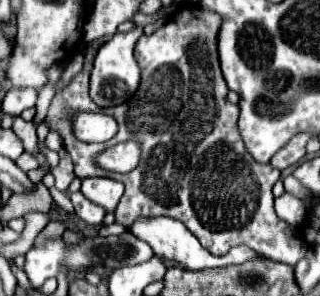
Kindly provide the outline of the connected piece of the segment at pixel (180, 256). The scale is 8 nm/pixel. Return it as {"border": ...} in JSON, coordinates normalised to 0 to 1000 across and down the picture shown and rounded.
{"border":[[[506,730],[444,736],[444,743],[419,750],[406,777],[419,777],[419,797],[431,797],[438,811],[456,811],[481,838],[488,865],[500,865],[506,878],[550,885],[581,912],[644,912],[644,905],[681,905],[681,899],[719,899],[719,892],[763,892],[775,878],[794,878],[794,872],[819,865],[775,831],[731,831],[700,865],[663,865],[656,851],[644,851],[644,838],[631,838],[631,824],[613,811],[613,797],[569,750],[550,750],[544,736],[506,736]]]}

